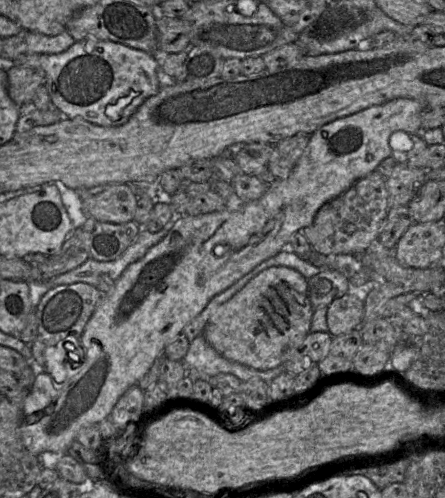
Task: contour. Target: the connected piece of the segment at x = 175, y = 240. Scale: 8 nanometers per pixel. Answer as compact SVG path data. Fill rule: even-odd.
M397 98L380 105L370 106L357 113L326 123L310 135L310 140L304 152L296 162L289 176L283 180L276 179L272 184L269 184L266 192L259 199L251 202L245 202L244 207L238 211L228 211L227 209L223 209L198 216L186 215L182 217L174 217L174 225L167 235L158 244L150 248L141 259L130 264L115 281L114 288L109 293L103 295L101 301L85 325L83 333L80 337L80 344L84 350L83 363L80 366L73 366L73 370L68 371L67 369L67 379L62 383L56 382L53 377L45 371L36 370L31 390L25 398L23 404L22 419L20 423L20 436L25 447L36 456L44 451L66 454L73 441L76 440L76 437L81 429L92 425L98 425L103 419L109 418L118 399L131 386L138 383L138 381L149 370L153 362L162 355L167 344L169 344L178 334L182 333L184 326L196 317L215 295L229 288L263 261L288 248L291 238L298 231L302 231L305 227L312 224L316 213L325 203L341 195L358 180L375 171L380 162L392 155L389 140L394 132L404 131L408 134L421 134L423 131L421 126L421 116L425 109L426 106L418 100L410 98ZM217 244L228 246L228 251L219 257L214 254L214 247Z

